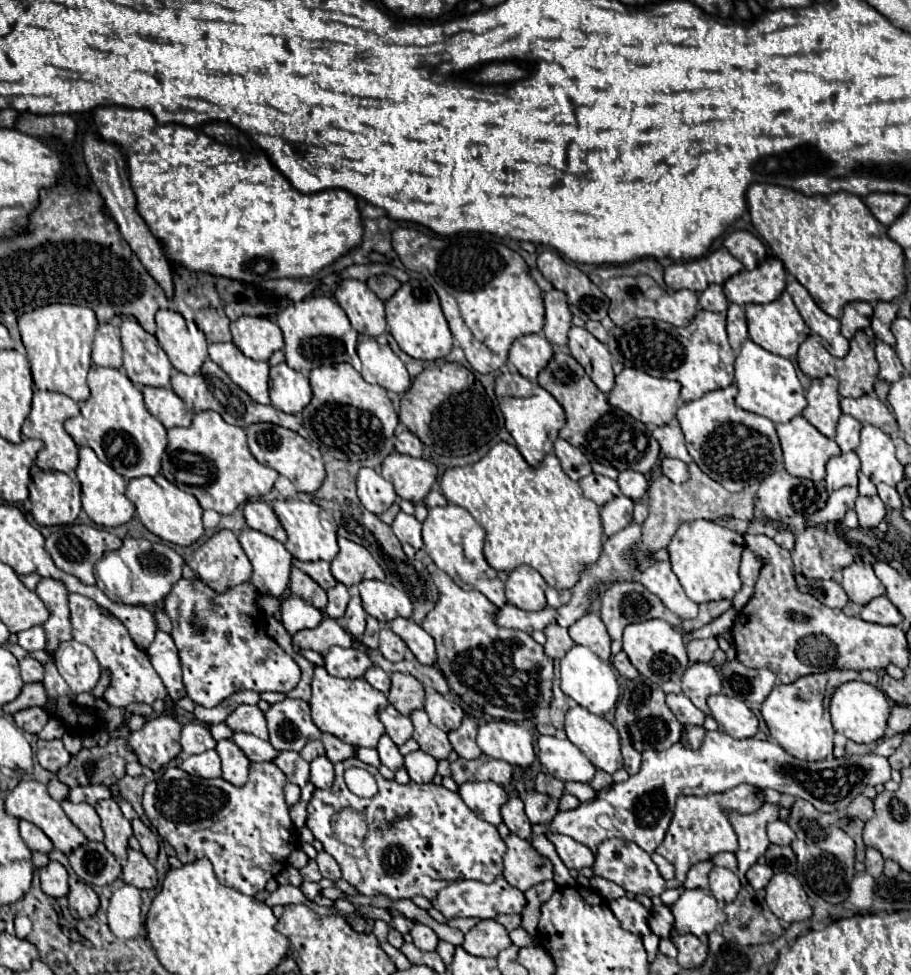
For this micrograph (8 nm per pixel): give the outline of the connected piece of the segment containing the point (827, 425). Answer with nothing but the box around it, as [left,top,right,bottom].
[803,377,841,437]

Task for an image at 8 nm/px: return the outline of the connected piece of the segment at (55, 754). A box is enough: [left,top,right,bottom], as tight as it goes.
[37,739,71,773]

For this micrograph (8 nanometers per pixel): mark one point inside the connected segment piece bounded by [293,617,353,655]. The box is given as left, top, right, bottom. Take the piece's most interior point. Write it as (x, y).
(328, 633)

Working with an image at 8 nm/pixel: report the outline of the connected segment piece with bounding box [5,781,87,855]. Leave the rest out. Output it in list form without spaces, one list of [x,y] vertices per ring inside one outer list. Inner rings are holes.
[[[21,781],[5,799],[7,803],[7,813],[17,817],[17,819],[25,819],[35,823],[51,841],[53,845],[63,851],[65,855],[71,853],[73,849],[77,849],[79,845],[87,843],[87,837],[71,823],[71,819],[65,815],[65,811],[61,809],[61,805],[47,793],[47,787],[39,781]]]

